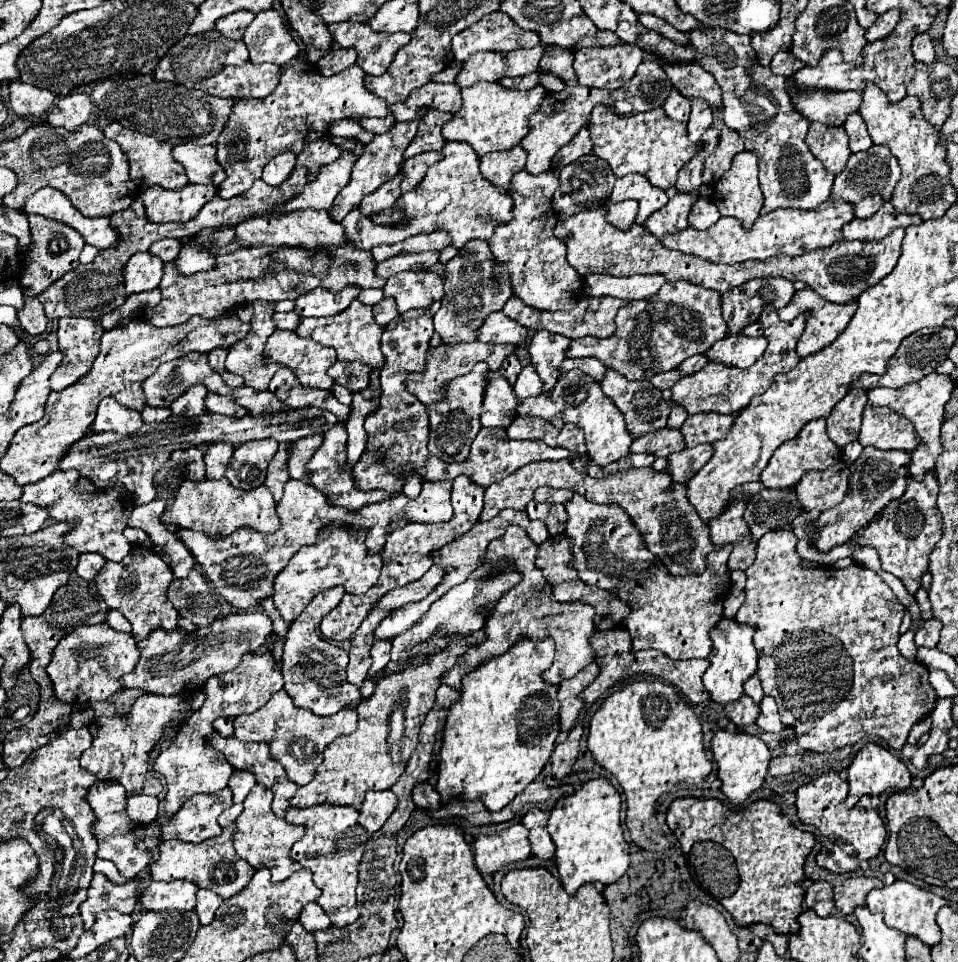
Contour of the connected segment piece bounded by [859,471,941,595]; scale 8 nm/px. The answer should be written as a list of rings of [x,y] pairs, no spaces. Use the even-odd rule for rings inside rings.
[[[927,471],[921,481],[909,477],[907,491],[899,499],[891,501],[879,513],[879,517],[863,529],[863,535],[859,535],[861,545],[871,545],[873,549],[877,549],[883,571],[899,577],[911,595],[915,595],[915,591],[919,589],[921,575],[929,565],[929,553],[941,539],[941,515],[935,505],[937,491],[939,485],[933,471]]]

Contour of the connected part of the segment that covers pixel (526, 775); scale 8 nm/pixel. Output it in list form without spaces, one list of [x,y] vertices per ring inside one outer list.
[[[519,639],[503,655],[481,663],[477,669],[463,677],[461,699],[451,705],[447,723],[443,729],[443,747],[439,753],[439,779],[435,789],[441,801],[453,795],[475,799],[481,797],[489,811],[503,809],[519,791],[523,791],[549,761],[555,739],[559,735],[559,699],[557,685],[547,683],[541,675],[553,663],[553,639],[539,641]]]

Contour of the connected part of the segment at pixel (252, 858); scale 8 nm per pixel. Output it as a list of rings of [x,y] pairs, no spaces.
[[[255,785],[251,789],[251,795],[245,799],[245,809],[237,817],[237,833],[235,833],[235,851],[241,859],[245,859],[251,867],[267,867],[271,871],[271,883],[281,883],[289,875],[303,869],[301,863],[297,863],[291,857],[291,847],[295,841],[299,841],[305,835],[303,825],[291,825],[283,819],[277,819],[271,811],[273,795],[263,785]]]

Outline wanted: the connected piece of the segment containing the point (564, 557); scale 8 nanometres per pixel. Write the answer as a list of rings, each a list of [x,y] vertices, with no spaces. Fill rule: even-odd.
[[[553,535],[539,545],[537,565],[551,585],[577,579],[577,571],[571,567],[571,543],[567,535]]]

